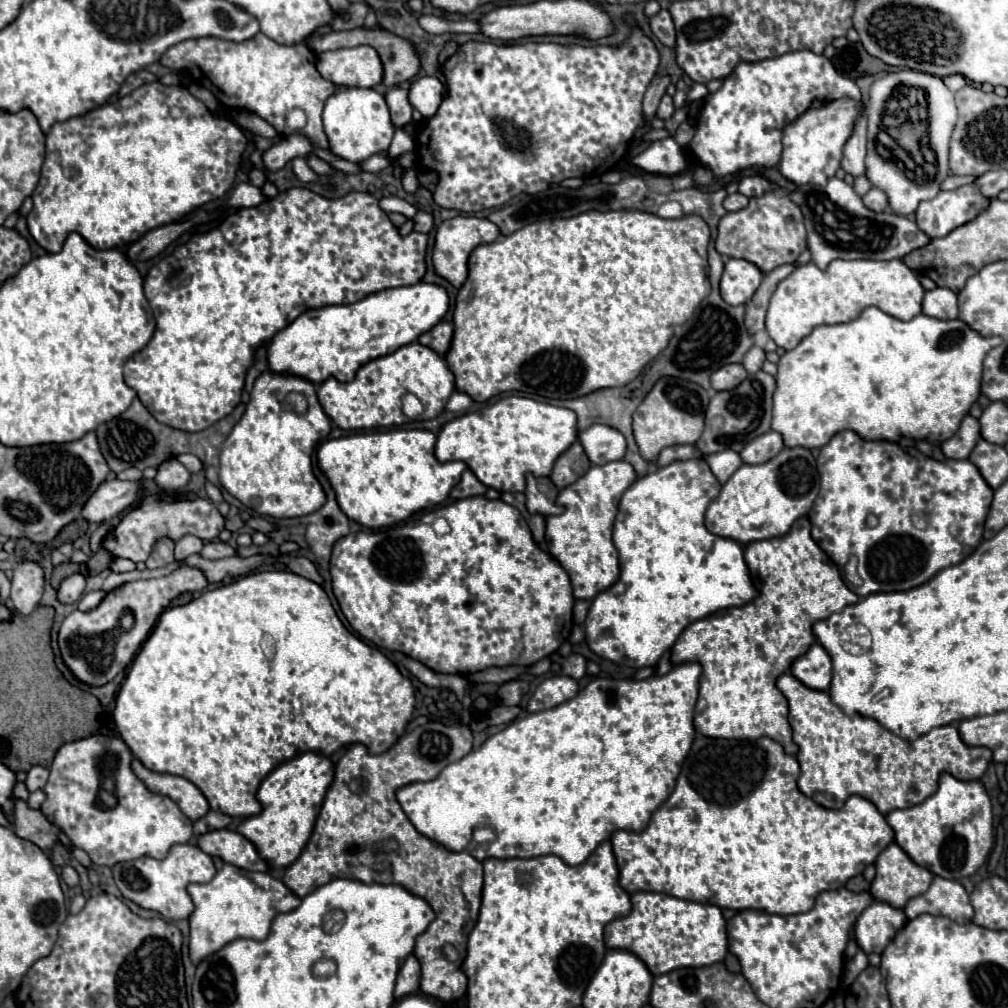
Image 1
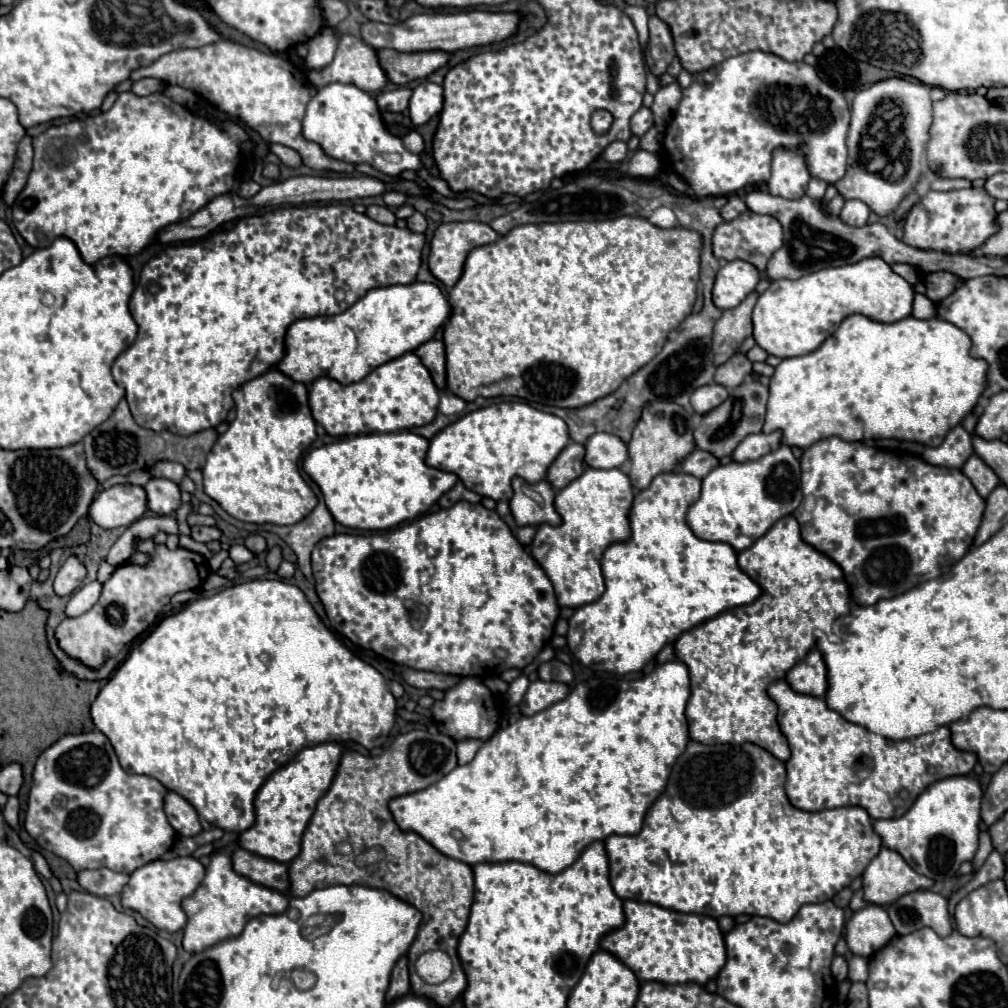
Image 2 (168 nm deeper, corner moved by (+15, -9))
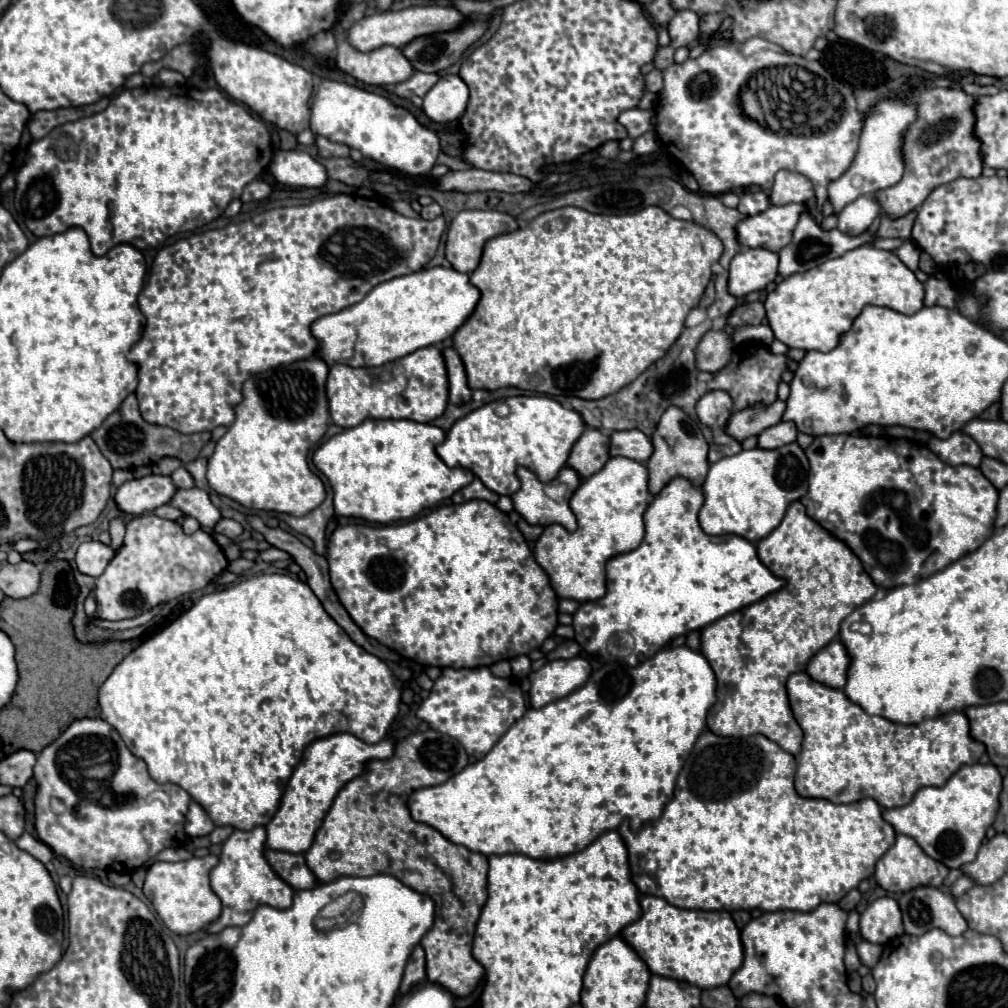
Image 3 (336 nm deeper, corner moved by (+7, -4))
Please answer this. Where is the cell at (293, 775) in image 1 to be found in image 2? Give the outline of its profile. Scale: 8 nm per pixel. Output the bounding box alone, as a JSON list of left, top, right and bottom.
[238,742,368,864]

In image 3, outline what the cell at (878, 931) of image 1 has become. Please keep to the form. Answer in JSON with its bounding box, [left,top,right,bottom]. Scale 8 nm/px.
[860,897,904,945]

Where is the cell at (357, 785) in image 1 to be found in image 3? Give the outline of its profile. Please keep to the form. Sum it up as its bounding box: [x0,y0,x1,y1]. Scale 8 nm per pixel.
[306,729,488,997]

